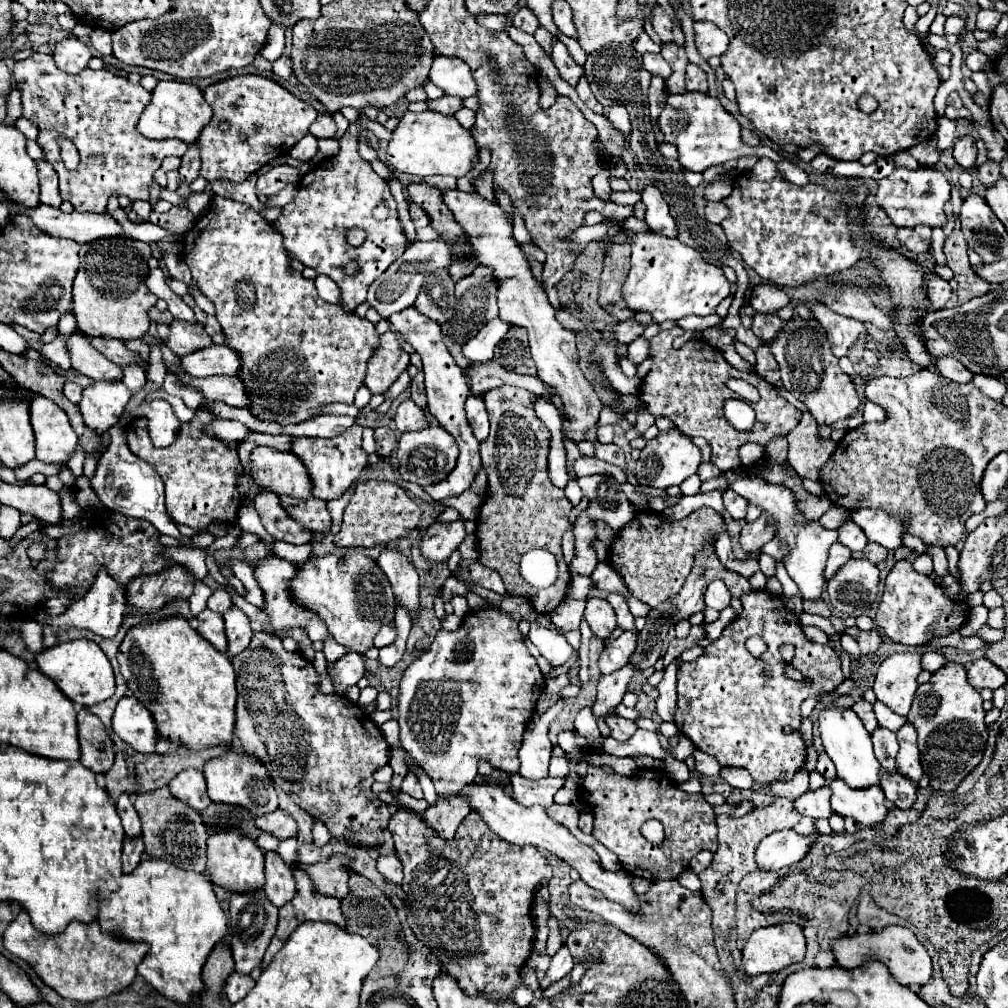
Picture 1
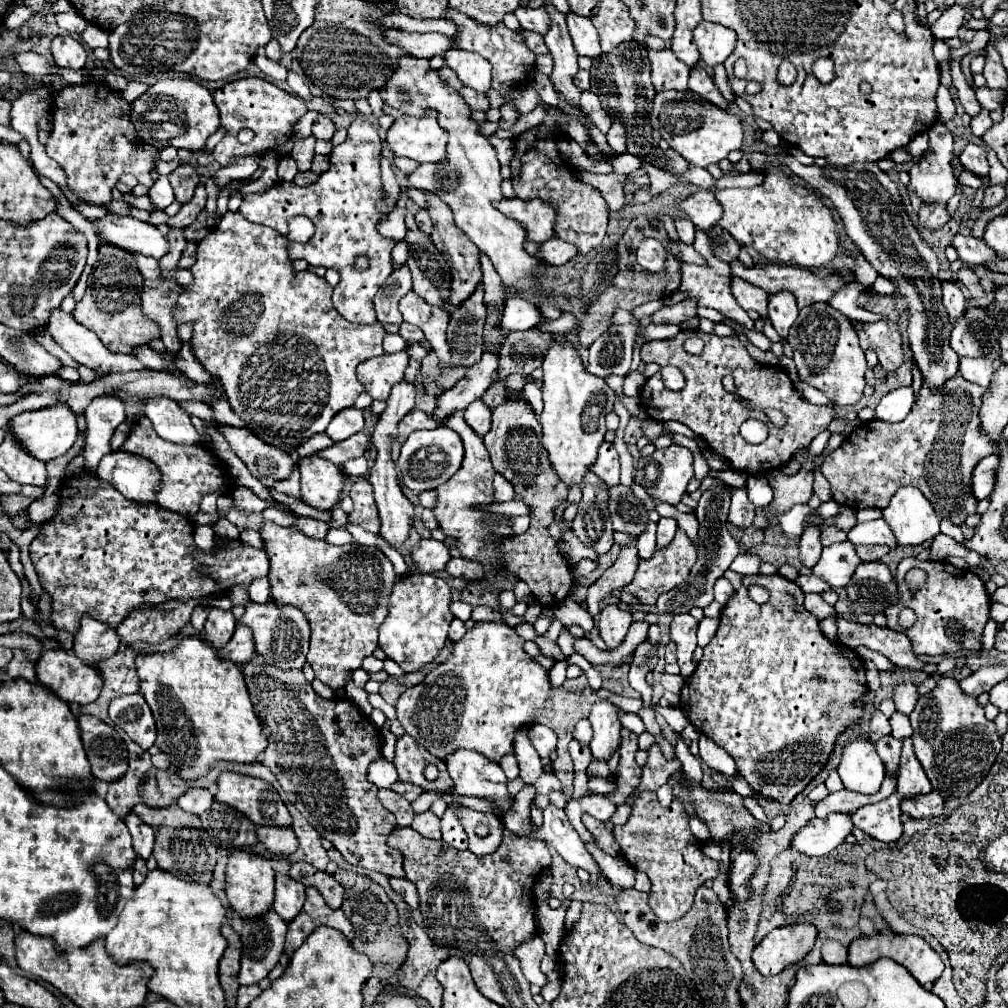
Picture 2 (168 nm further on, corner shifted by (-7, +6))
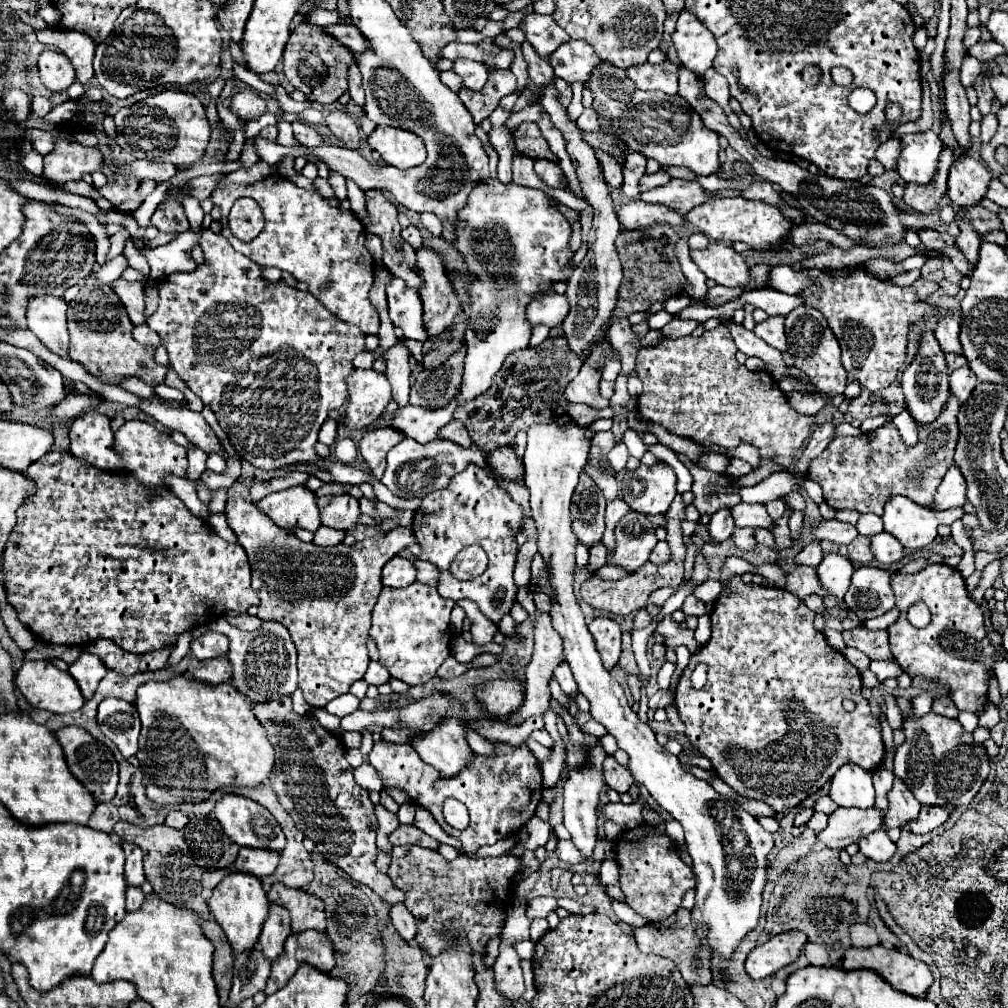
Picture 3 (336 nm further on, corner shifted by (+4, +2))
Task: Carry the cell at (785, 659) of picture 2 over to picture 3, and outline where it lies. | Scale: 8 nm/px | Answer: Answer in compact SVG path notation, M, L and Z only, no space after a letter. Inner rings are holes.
M734 575L716 599L710 619L712 637L690 657L678 681L674 705L686 725L686 737L712 761L714 771L726 785L748 799L764 801L776 813L788 813L832 779L844 763L858 763L868 771L882 763L884 743L880 723L872 717L868 701L860 695L860 673L814 629L814 613L802 599L786 589L744 583L740 575ZM700 661L708 663L708 681L702 689L694 689L690 675ZM844 699L852 699L856 709L846 711L842 707Z

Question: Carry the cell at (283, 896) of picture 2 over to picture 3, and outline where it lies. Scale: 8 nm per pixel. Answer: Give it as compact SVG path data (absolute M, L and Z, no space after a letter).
M270 903L270 913L268 913L268 919L262 927L260 939L258 939L264 955L270 961L274 961L282 953L284 941L290 933L292 933L292 929L288 923L288 911L284 911L284 907L280 907L276 903Z

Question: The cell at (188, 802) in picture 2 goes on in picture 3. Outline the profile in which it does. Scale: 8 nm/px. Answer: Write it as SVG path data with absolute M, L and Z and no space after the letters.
M170 811L168 817L166 817L166 823L170 827L176 827L176 829L182 829L186 823L188 823L188 815L182 813L182 811Z

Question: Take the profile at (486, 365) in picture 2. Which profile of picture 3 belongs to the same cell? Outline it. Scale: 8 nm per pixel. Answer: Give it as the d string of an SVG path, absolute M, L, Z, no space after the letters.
M486 179L470 193L464 211L460 211L460 221L462 223L456 227L456 249L466 257L466 271L476 277L476 283L468 285L472 311L464 333L468 341L466 365L460 395L456 395L448 407L432 411L406 405L396 411L390 425L418 443L434 441L436 431L452 421L460 403L468 403L488 391L492 377L500 371L506 355L528 347L532 326L524 317L526 306L535 294L550 289L552 281L566 281L570 277L570 273L562 273L562 269L572 259L572 253L568 251L572 231L564 215L552 205L552 197L544 191Z

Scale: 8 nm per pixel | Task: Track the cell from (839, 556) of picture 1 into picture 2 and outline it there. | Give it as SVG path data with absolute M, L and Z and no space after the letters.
M843 541L823 549L821 559L813 567L813 573L825 579L833 589L839 589L847 587L859 563L861 559L855 555L855 547L849 541Z

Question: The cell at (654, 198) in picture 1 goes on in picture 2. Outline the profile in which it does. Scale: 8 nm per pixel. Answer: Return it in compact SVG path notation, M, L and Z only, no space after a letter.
M679 219L675 221L675 227L677 227L677 233L679 233L679 239L687 245L691 245L695 241L695 227L691 227L691 223L687 223L687 219Z

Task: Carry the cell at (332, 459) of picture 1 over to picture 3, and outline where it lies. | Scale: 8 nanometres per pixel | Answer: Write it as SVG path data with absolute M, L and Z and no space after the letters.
M298 485L286 491L272 493L256 503L278 527L292 533L294 527L316 531L320 523L320 509L314 491L306 485Z

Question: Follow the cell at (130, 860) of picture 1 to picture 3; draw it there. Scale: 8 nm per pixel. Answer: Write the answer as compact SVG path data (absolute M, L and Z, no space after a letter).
M128 887L128 889L126 889L126 909L128 909L128 911L140 909L142 901L144 901L144 893L142 893L140 887Z

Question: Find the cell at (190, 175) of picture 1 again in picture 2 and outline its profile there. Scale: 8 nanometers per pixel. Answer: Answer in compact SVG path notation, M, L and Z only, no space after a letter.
M179 165L171 173L169 181L171 181L173 193L175 193L175 201L181 203L181 205L185 205L185 203L191 201L193 191L199 185L199 175L197 175L197 171L191 165Z

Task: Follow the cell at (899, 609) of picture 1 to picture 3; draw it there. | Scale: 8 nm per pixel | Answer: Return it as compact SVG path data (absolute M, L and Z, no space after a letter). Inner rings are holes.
M944 563L928 565L912 575L892 571L892 591L896 597L896 607L900 609L898 621L888 627L890 647L896 663L910 677L920 675L950 685L950 697L956 707L960 711L978 713L982 709L978 699L986 697L988 693L986 677L1000 651L996 651L988 641L984 629L984 613L966 591L960 571ZM916 601L924 601L930 607L932 623L926 629L918 629L906 619L906 609Z

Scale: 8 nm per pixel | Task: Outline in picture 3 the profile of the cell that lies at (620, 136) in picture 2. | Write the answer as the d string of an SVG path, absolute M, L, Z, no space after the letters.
M596 151L596 157L604 169L604 179L606 183L616 189L622 185L622 167L620 163L616 163L616 159L612 159L612 155L604 155L602 151Z

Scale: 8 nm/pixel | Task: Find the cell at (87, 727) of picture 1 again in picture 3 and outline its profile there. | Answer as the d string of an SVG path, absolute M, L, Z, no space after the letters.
M76 725L56 731L56 739L64 747L64 755L72 775L80 779L80 783L84 783L84 787L94 795L96 801L110 801L116 795L116 785L118 785L118 761L114 759L112 751L102 741L98 741L88 731Z

